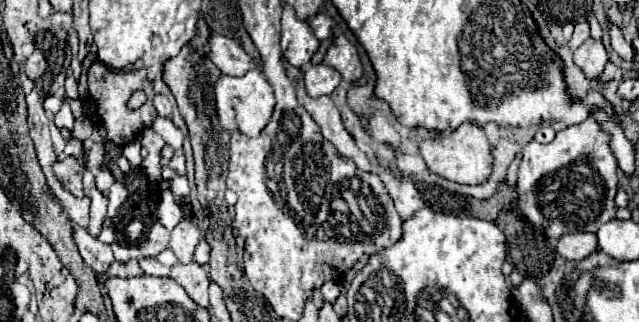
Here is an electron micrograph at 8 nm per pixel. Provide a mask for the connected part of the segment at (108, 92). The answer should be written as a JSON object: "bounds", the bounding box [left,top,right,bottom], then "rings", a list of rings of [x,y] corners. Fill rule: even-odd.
{"bounds":[88,62,158,146],"rings":[[[94,62],[88,68],[88,92],[90,92],[90,100],[92,100],[92,108],[88,118],[96,124],[102,126],[106,130],[106,138],[108,142],[116,144],[116,146],[124,146],[132,140],[136,140],[140,136],[142,130],[150,128],[154,118],[158,116],[156,108],[152,106],[152,98],[154,98],[154,90],[150,88],[150,84],[146,82],[146,70],[112,70],[102,62]],[[136,90],[144,90],[148,100],[144,102],[142,108],[138,110],[128,110],[126,102],[132,96],[132,92]]]}

